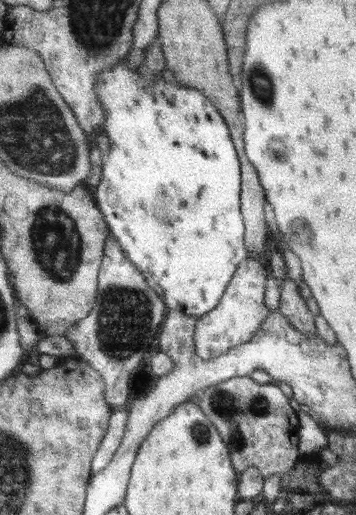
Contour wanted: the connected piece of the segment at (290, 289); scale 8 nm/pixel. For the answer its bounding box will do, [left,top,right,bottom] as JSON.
[279,273,316,333]

